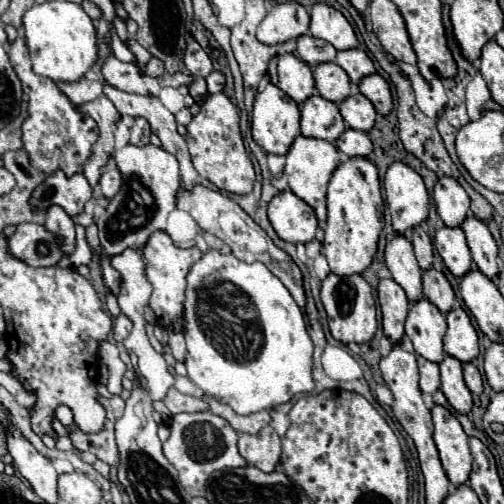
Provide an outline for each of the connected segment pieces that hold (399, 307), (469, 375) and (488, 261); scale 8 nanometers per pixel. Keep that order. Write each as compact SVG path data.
M380 280L378 284L378 302L382 312L384 336L390 344L398 344L404 338L404 322L408 316L410 300L404 296L404 290L392 280Z
M472 362L464 364L464 380L466 380L466 386L470 388L472 394L476 394L476 396L482 394L482 376Z
M468 216L462 224L462 230L466 234L468 248L472 252L472 260L476 264L476 268L484 276L494 280L500 270L498 270L498 262L496 262L498 260L498 246L496 246L496 240L492 238L490 230L476 216Z

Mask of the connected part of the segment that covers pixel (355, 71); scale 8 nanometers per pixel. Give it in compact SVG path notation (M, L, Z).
M360 48L338 52L336 64L338 64L340 68L344 68L344 72L348 74L348 78L350 78L350 82L352 82L354 86L358 86L364 76L374 74L374 64L372 64L372 60L370 60L370 58L366 56L366 52L360 50Z

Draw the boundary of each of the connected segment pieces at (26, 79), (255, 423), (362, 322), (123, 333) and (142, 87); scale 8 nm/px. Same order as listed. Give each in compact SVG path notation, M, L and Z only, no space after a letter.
M18 36L16 42L8 46L8 56L18 78L22 80L24 94L28 94L28 116L22 122L22 144L28 152L28 158L32 160L32 166L48 176L56 170L62 170L66 176L80 172L84 162L92 156L92 144L98 140L96 122L90 116L84 116L68 100L68 96L60 92L54 80L32 72L26 40L22 36Z
M206 400L210 404L210 412L216 416L222 416L236 432L246 432L246 434L256 434L260 432L266 424L270 424L270 414L266 410L256 412L256 414L248 414L248 416L240 416L236 414L230 406L220 404L218 400Z
M328 274L328 278L322 282L320 298L322 298L324 310L326 310L330 334L334 336L334 340L338 340L342 344L350 344L350 342L364 344L364 342L372 340L372 336L376 334L376 328L378 328L376 306L374 306L372 288L360 274L352 274L352 276Z
M120 314L120 316L116 318L116 322L114 322L112 336L114 336L116 342L122 342L122 340L128 338L128 332L130 332L130 330L132 330L132 322L130 322L124 314Z
M114 56L106 58L106 62L102 66L102 76L114 88L120 88L120 90L132 92L132 94L144 94L144 96L150 92L154 96L158 96L158 92L166 86L164 74L150 82L148 78L140 76L140 70L136 64L124 64Z

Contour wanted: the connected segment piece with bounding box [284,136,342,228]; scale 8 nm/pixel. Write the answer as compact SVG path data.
M298 136L286 154L284 174L288 178L288 186L298 198L302 198L316 212L322 228L326 224L326 186L328 186L334 170L340 166L340 162L342 162L340 150L332 142L318 140L318 138Z

